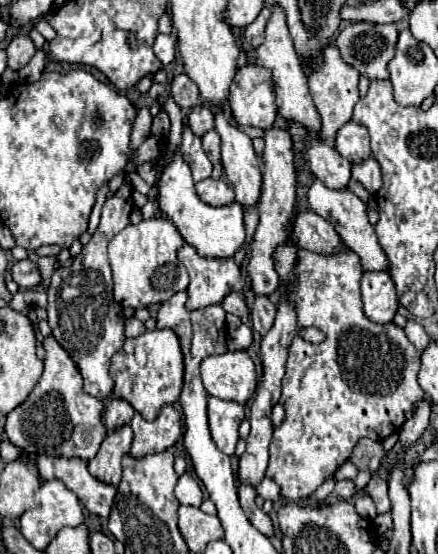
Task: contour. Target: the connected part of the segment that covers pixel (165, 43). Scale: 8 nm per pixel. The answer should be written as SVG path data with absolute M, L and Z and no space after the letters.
M158 35L156 41L154 41L154 53L156 57L162 61L162 65L168 65L172 59L174 59L174 53L176 53L176 45L174 41L170 39L170 35Z

